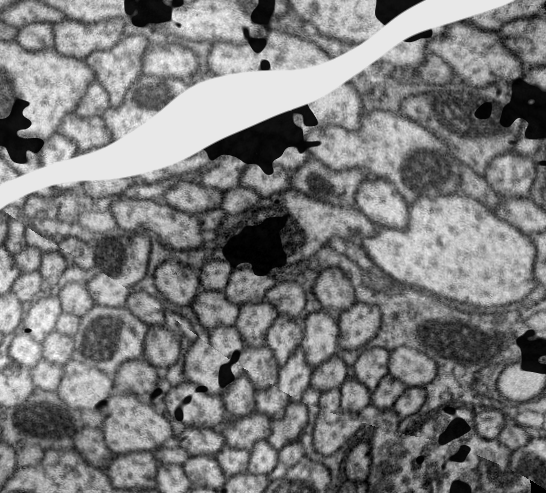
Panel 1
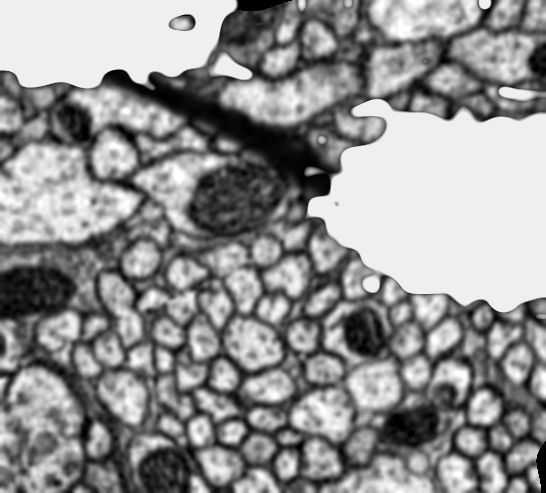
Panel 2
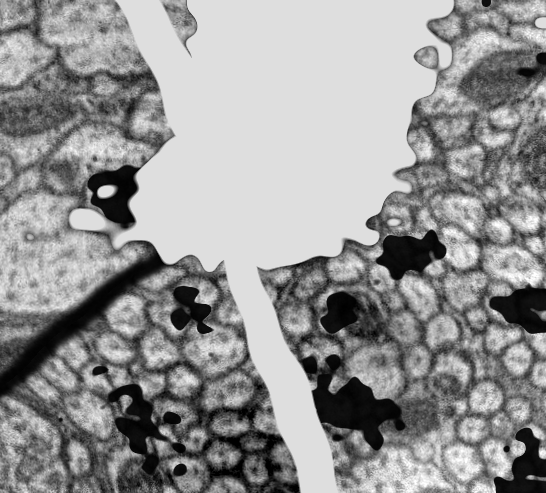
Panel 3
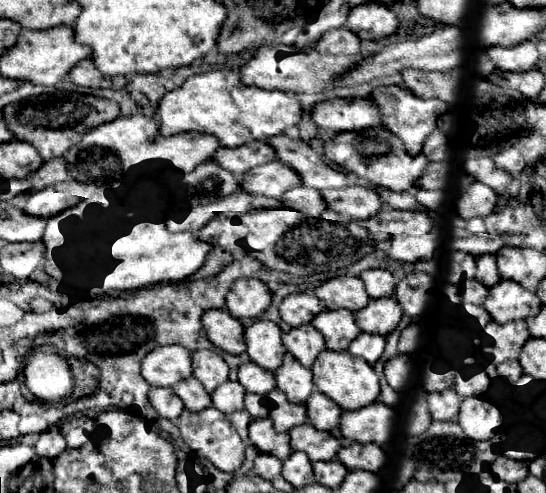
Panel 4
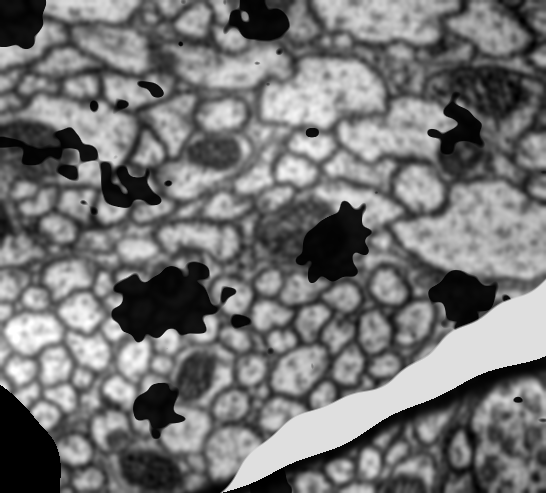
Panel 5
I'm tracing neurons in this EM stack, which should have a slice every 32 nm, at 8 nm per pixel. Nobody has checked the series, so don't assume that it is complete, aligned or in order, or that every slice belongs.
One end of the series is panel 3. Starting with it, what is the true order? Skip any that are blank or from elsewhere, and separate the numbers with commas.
3, 2, 5, 1, 4

